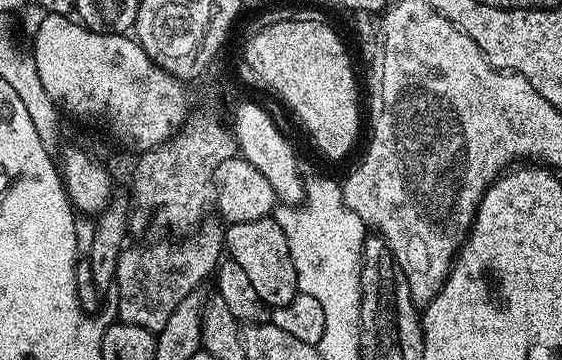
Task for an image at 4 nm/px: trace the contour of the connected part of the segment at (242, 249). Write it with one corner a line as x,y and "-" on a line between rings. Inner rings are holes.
276,217
230,222
224,227
224,232
224,253
233,258
239,268
243,268
244,274
251,279
251,285
259,295
259,300
263,300
269,308
291,304
299,293
297,273
291,260
291,248
287,248
287,236

